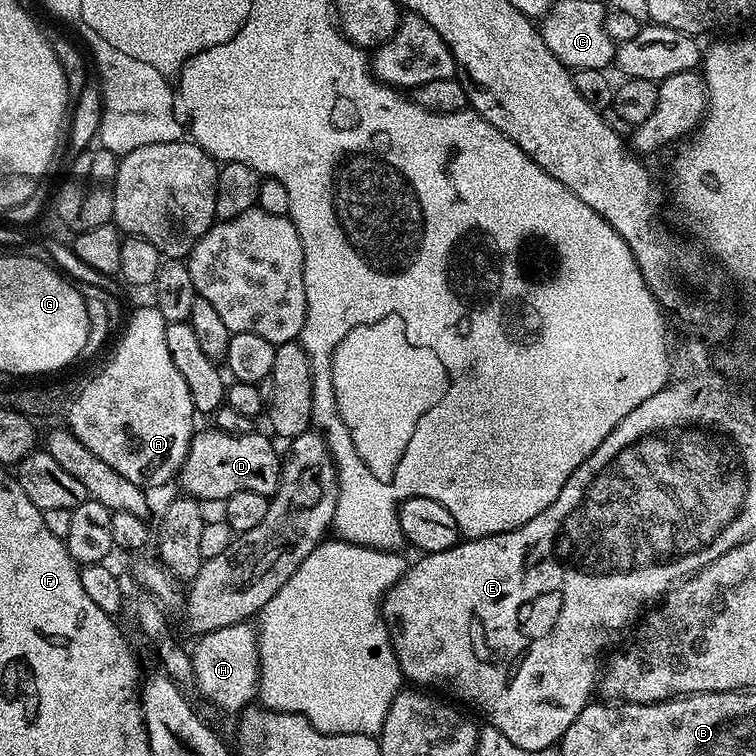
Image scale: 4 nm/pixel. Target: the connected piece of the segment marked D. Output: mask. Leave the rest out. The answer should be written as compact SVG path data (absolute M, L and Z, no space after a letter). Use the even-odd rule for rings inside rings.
M219 430L197 431L188 446L188 456L178 473L178 481L189 497L197 501L217 500L223 502L230 494L242 490L254 490L271 497L280 481L281 457L276 457L272 444L264 436L249 434L231 436Z

